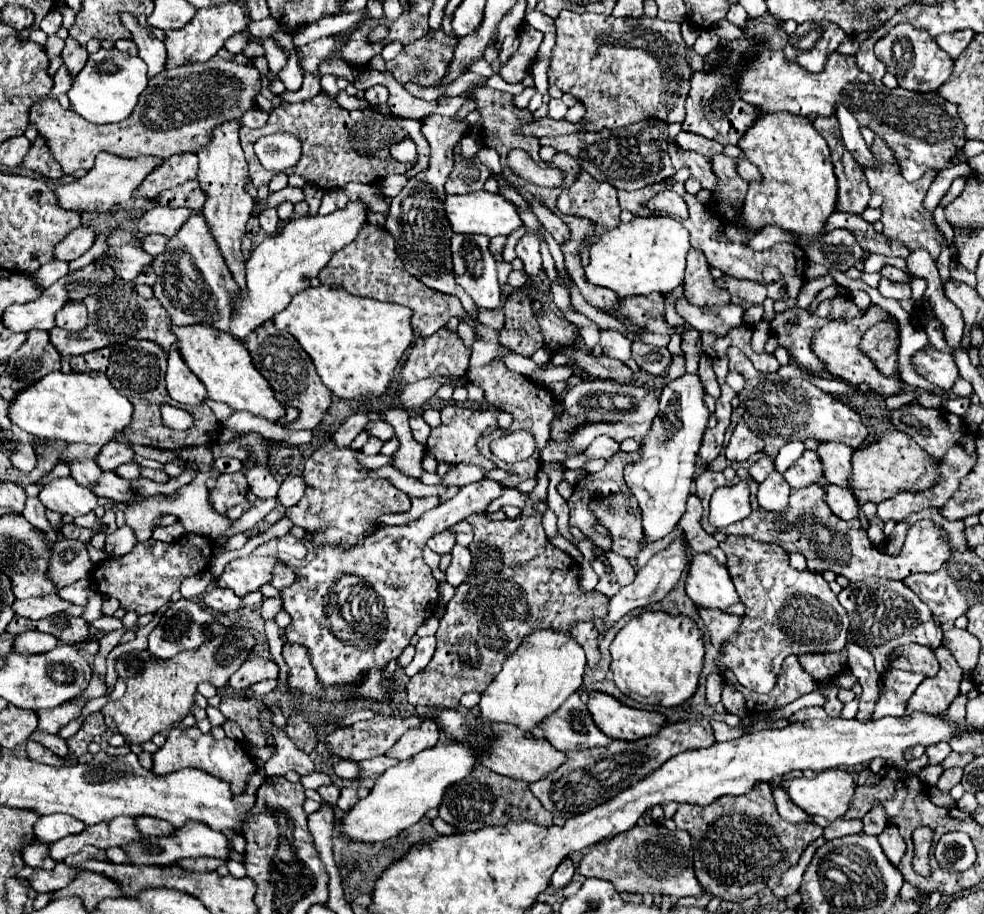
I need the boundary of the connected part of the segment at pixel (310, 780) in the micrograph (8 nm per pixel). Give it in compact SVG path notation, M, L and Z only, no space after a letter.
M312 772L312 774L306 774L306 776L300 776L300 782L302 782L304 788L316 790L322 784L330 784L330 778L326 774L322 774L322 772Z

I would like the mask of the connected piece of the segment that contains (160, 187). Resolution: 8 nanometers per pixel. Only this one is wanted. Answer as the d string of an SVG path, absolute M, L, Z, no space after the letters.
M184 152L184 154L172 156L162 164L162 168L156 168L154 172L150 172L146 176L138 194L140 194L140 198L156 200L160 196L160 192L174 188L186 180L194 180L196 172L198 172L198 156L196 154Z

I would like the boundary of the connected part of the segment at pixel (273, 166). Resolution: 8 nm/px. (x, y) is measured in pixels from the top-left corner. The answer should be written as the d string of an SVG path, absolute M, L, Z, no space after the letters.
M282 132L258 138L254 144L254 152L266 170L282 172L292 168L300 160L302 146L298 138Z

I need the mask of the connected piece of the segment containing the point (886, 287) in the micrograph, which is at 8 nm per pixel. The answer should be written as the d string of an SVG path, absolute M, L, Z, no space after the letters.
M882 278L882 280L880 280L878 290L880 290L882 296L894 298L894 300L906 300L906 298L910 298L910 294L912 294L910 284L906 284L906 282L890 282L888 278Z

